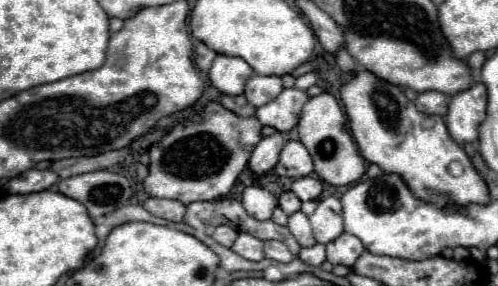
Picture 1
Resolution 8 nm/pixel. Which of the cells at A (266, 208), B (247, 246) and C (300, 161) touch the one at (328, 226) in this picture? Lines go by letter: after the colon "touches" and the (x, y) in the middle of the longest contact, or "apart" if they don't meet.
A: apart
B: apart
C: apart

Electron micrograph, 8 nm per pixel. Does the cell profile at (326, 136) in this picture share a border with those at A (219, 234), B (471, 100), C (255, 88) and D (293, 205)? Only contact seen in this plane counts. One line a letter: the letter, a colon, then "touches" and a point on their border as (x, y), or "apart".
A: apart
B: apart
C: apart
D: apart

